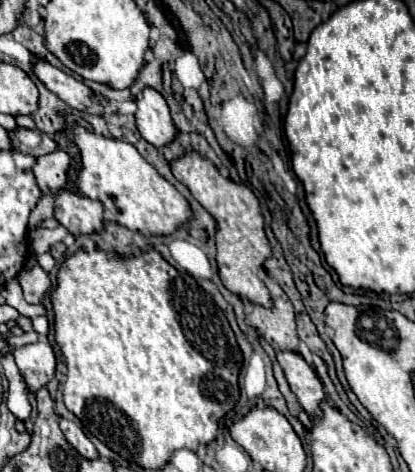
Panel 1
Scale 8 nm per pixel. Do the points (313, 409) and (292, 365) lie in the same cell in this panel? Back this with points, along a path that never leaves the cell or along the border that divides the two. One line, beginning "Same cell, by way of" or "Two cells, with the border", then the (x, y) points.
Same cell, by way of (303, 387)

